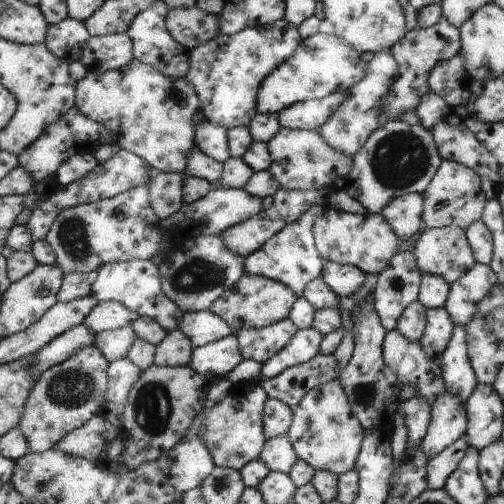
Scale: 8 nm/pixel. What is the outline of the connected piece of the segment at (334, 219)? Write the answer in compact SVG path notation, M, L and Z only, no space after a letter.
M325 205L314 220L312 232L324 261L355 266L374 278L389 266L398 246L397 233L381 213L349 213Z

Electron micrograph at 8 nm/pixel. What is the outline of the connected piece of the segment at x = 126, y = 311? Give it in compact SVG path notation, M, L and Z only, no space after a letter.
M108 301L98 303L85 324L94 328L98 333L104 331L118 331L133 326L133 322L141 316L128 306L120 302Z

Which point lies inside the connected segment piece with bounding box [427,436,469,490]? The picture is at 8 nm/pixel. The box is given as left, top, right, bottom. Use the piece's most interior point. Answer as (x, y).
(442, 465)

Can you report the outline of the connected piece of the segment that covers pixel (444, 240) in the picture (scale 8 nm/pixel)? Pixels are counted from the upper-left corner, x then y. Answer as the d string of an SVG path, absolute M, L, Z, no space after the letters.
M440 227L426 229L420 234L413 253L416 256L416 264L418 264L421 274L442 276L449 285L456 283L462 276L468 274L478 263L463 228Z

